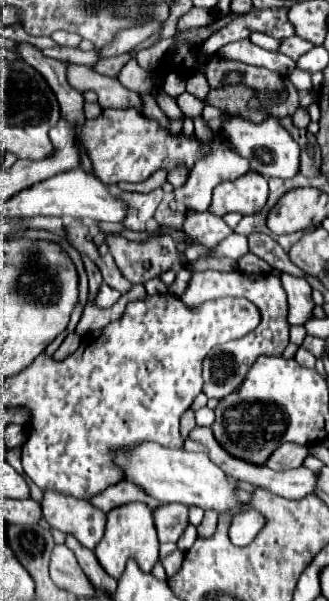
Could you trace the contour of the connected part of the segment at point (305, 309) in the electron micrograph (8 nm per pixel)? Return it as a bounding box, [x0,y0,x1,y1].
[279,271,313,325]

